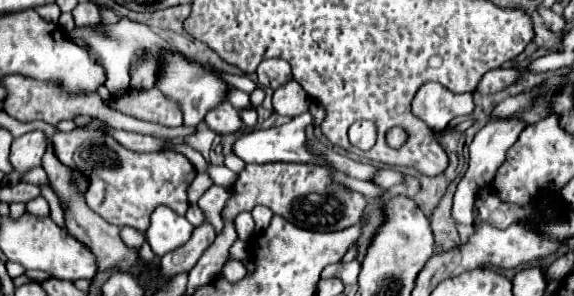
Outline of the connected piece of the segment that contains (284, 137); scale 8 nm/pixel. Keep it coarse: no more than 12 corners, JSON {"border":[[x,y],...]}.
{"border":[[310,114],[234,144],[246,164],[302,162],[332,170],[308,146]]}

